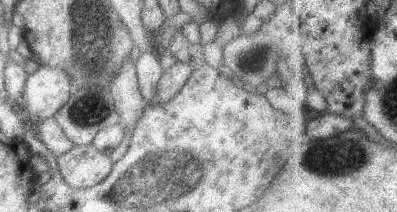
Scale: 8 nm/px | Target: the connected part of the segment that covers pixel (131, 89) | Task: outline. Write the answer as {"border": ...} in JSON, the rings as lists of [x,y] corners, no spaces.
{"border":[[[133,55],[126,57],[120,67],[115,68],[116,74],[107,88],[113,96],[114,110],[120,119],[117,123],[123,128],[124,135],[133,130],[145,109],[143,98],[139,96],[141,93],[138,90],[133,59]]]}

